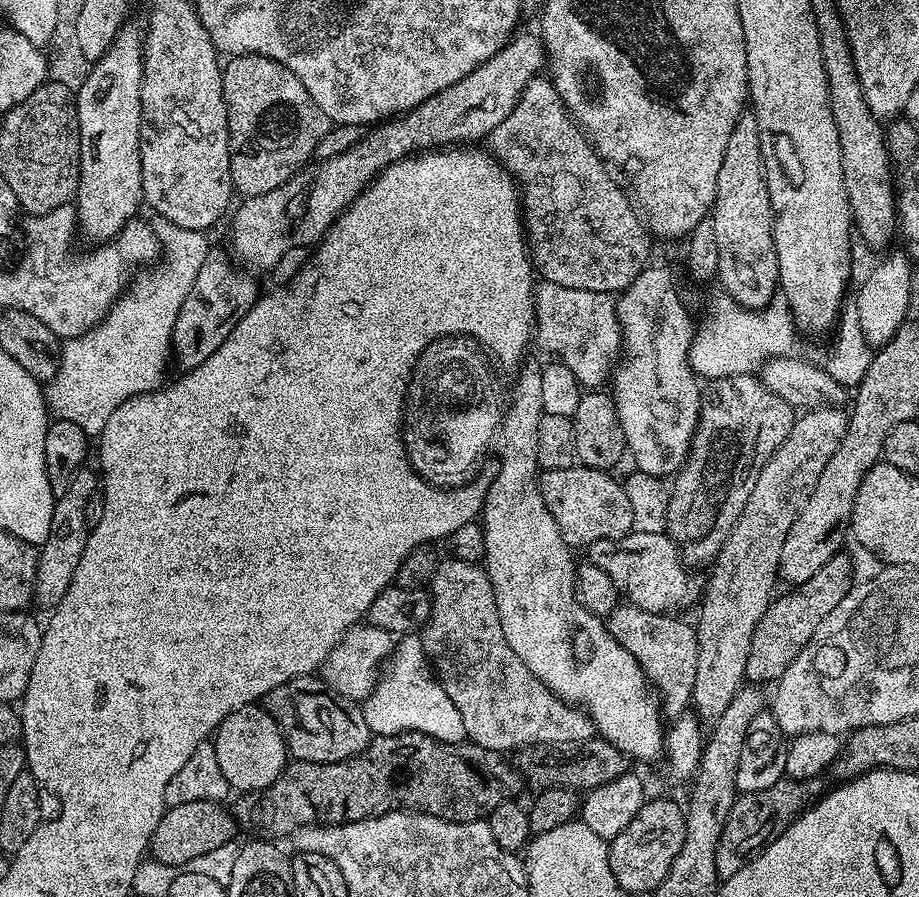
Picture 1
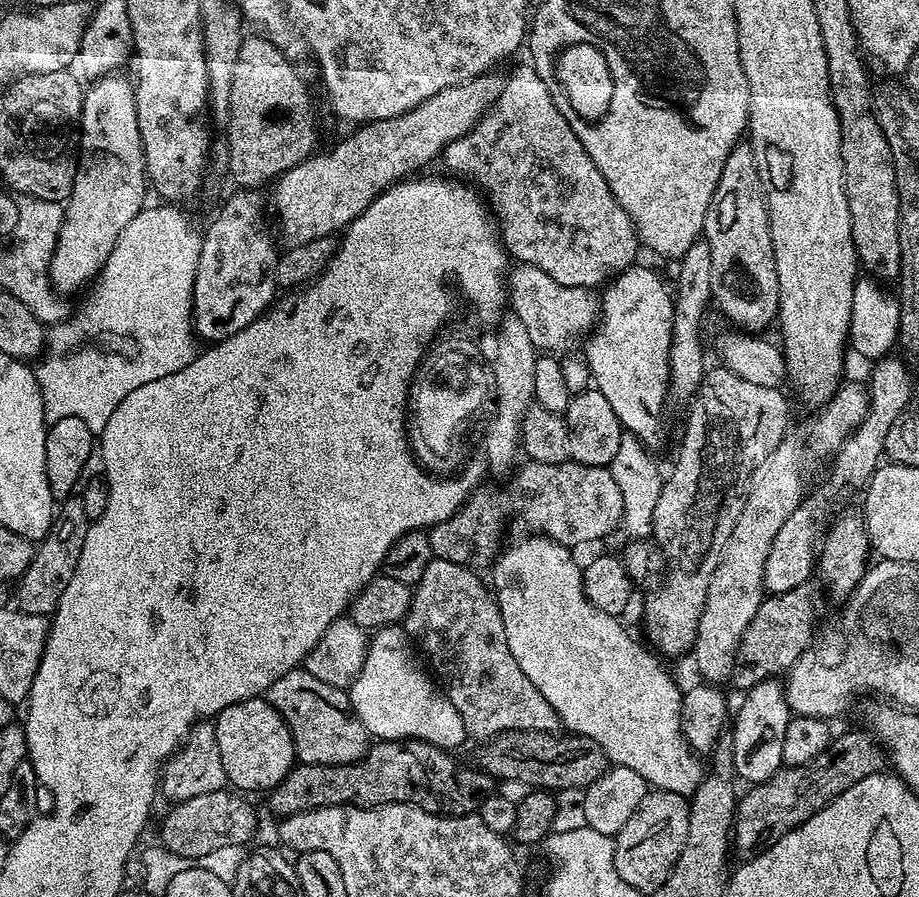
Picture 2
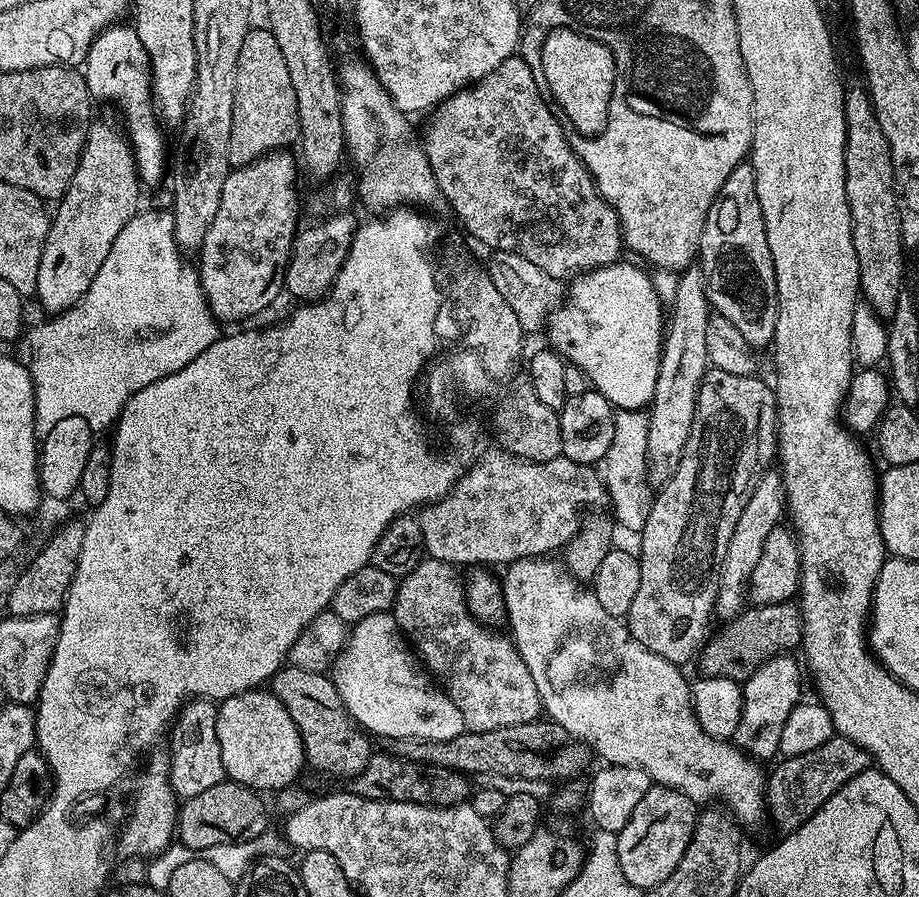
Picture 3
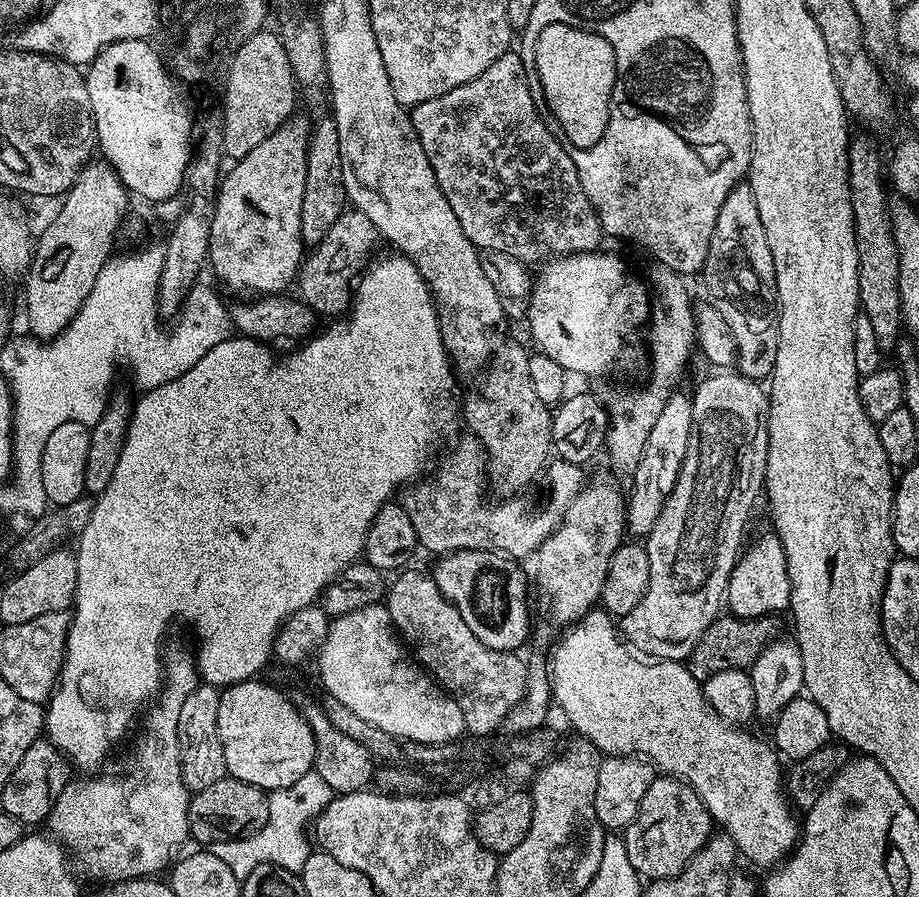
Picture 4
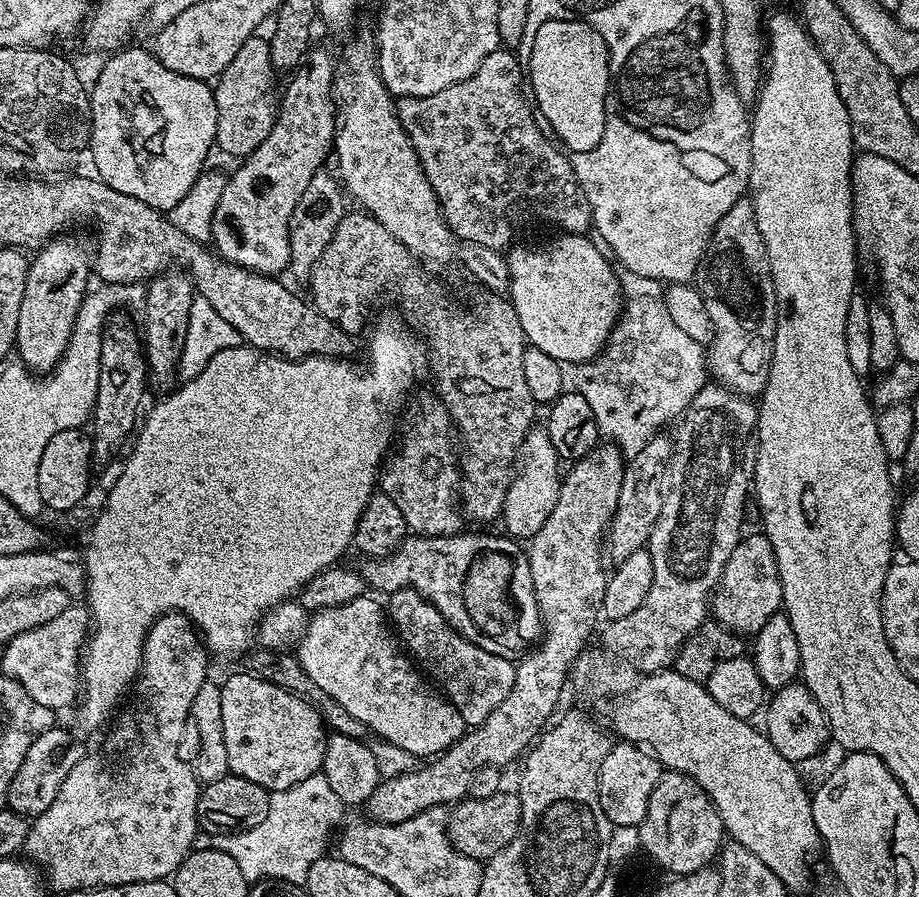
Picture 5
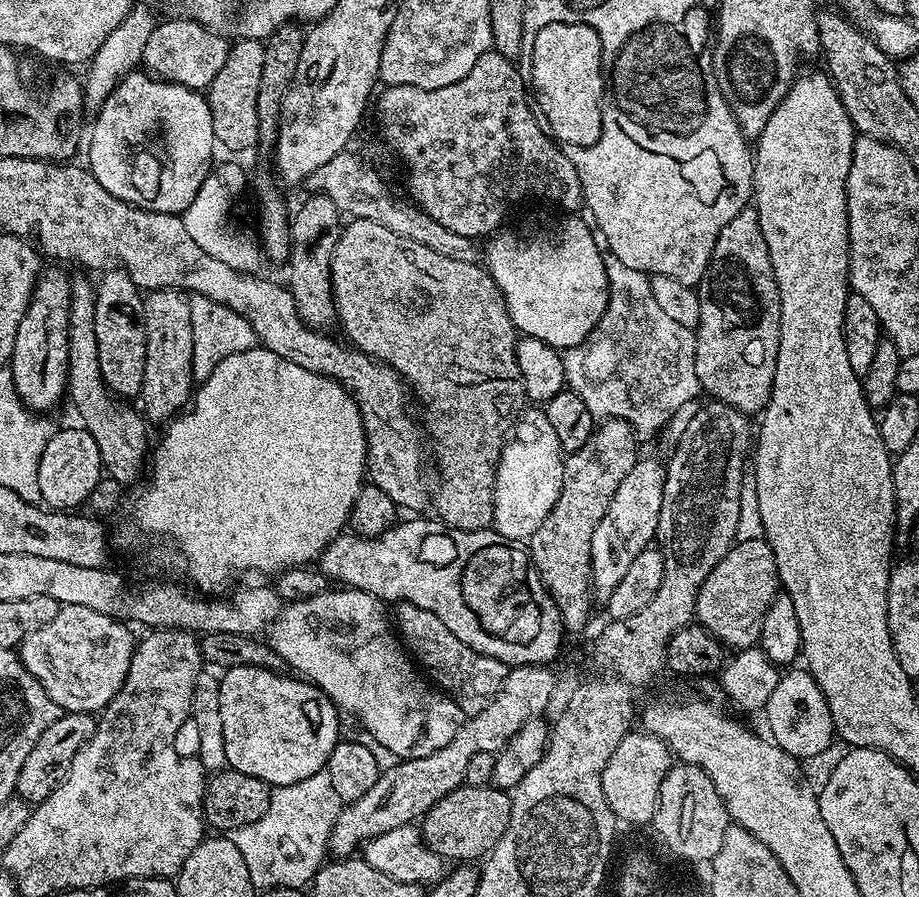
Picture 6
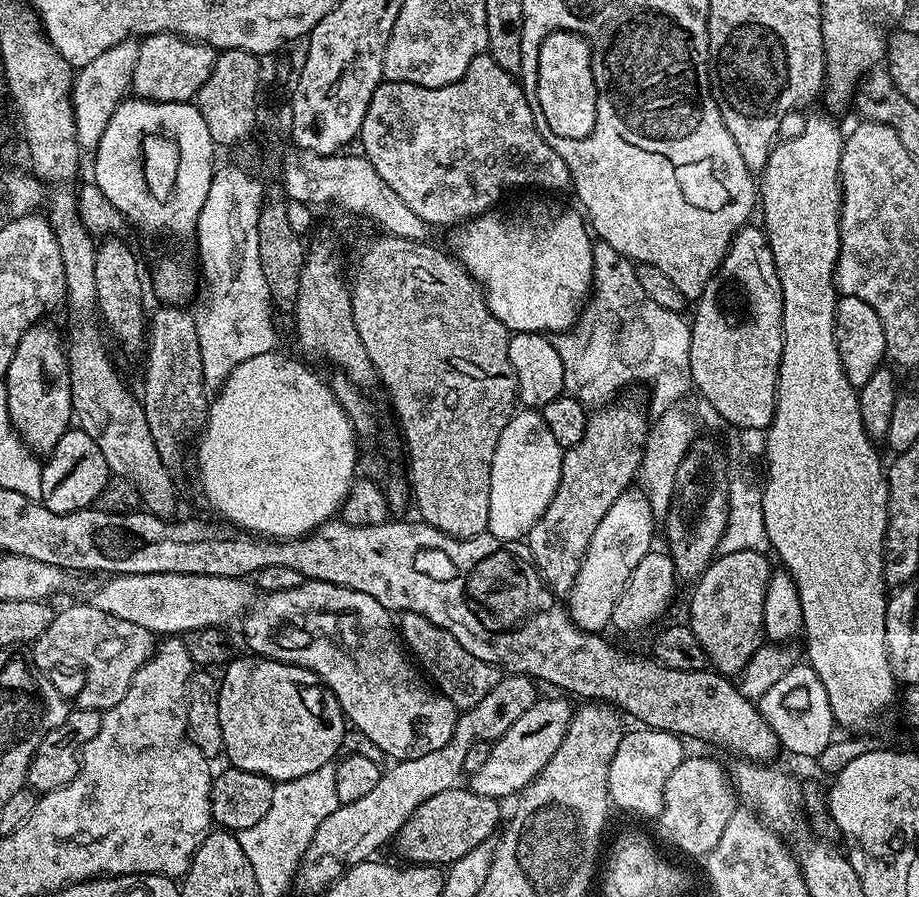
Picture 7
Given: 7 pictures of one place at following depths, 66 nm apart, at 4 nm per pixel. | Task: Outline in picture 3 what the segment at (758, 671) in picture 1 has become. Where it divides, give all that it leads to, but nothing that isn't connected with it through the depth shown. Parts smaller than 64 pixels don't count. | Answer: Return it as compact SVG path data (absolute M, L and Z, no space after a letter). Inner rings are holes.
M792 602L745 607L739 616L727 621L723 627L700 649L700 676L721 676L743 682L767 660L799 649L804 635L804 619L800 616L799 607Z

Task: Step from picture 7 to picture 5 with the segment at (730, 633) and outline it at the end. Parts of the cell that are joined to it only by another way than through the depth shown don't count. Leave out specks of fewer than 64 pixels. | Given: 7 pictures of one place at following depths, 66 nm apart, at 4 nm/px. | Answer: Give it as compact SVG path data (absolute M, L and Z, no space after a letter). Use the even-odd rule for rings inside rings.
M762 534L745 535L734 546L734 554L722 570L722 578L712 593L710 612L723 628L737 634L755 634L770 622L775 612L781 611L782 582L778 574L778 562L774 558L774 546Z

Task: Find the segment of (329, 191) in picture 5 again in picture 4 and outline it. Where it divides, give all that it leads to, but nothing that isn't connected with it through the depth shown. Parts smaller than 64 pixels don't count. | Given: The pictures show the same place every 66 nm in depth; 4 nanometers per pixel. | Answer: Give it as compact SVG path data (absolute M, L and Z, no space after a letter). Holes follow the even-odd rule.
M331 115L320 116L310 128L308 137L308 161L306 162L306 194L302 194L302 214L300 215L300 237L305 245L314 246L322 242L322 238L338 222L338 218L346 211L346 197L342 182L342 154L338 146L338 126L332 121Z

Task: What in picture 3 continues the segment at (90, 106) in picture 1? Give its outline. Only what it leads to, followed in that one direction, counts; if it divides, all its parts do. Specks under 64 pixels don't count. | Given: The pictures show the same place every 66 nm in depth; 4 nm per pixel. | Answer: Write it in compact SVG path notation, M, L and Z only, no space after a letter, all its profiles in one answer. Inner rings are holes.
M99 122L89 124L78 170L74 170L74 178L70 178L66 194L55 205L56 212L54 208L54 215L48 225L48 238L44 243L42 262L38 264L34 293L35 299L40 299L41 306L50 312L48 314L66 312L80 302L90 288L94 276L101 269L102 262L110 253L115 238L141 207L139 204L142 181L136 173L136 159L132 156L132 146L128 143L125 133L117 128L112 124Z

